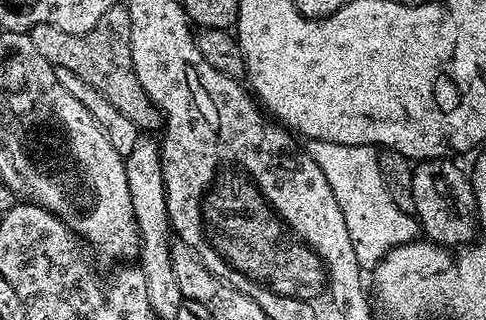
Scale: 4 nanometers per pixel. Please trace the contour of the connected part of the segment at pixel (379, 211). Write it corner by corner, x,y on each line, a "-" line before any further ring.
312,140
308,143
307,152
311,160
323,168
323,176
327,176
327,184
331,184
331,192
339,202
339,212
343,212
343,224
347,224
347,236
355,250
355,260
361,267
376,268
387,252
418,237
416,217
403,212
387,190
380,172
379,154
374,147

